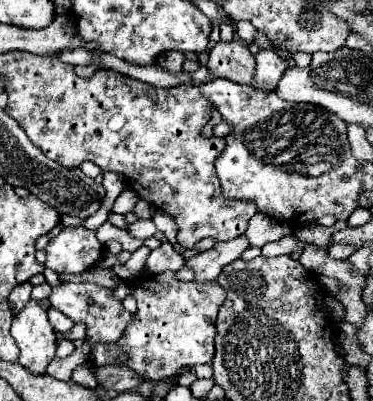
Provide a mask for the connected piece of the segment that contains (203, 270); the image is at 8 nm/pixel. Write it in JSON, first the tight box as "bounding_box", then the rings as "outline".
{"bounding_box":[188,235,250,281],"outline":[[[240,235],[226,243],[216,243],[212,249],[198,253],[196,257],[188,259],[188,267],[196,273],[194,281],[208,281],[216,279],[224,265],[238,259],[250,247],[246,235]]]}

